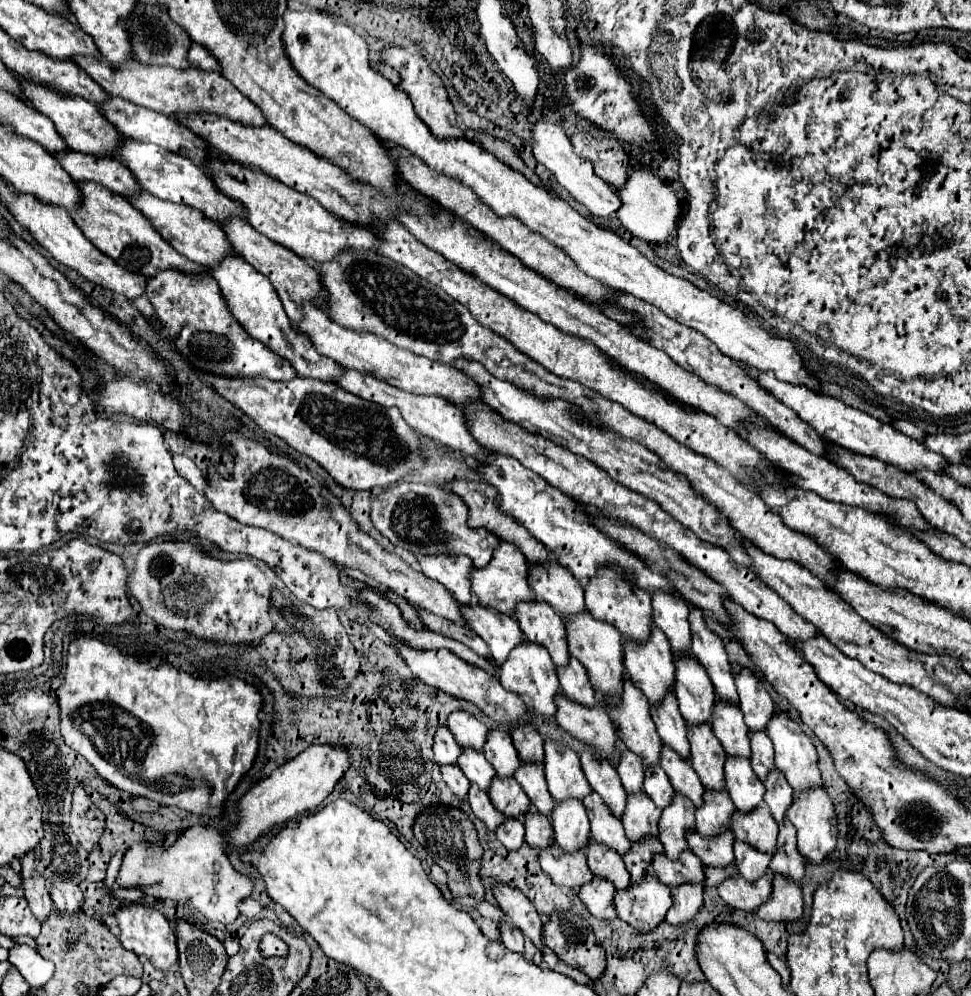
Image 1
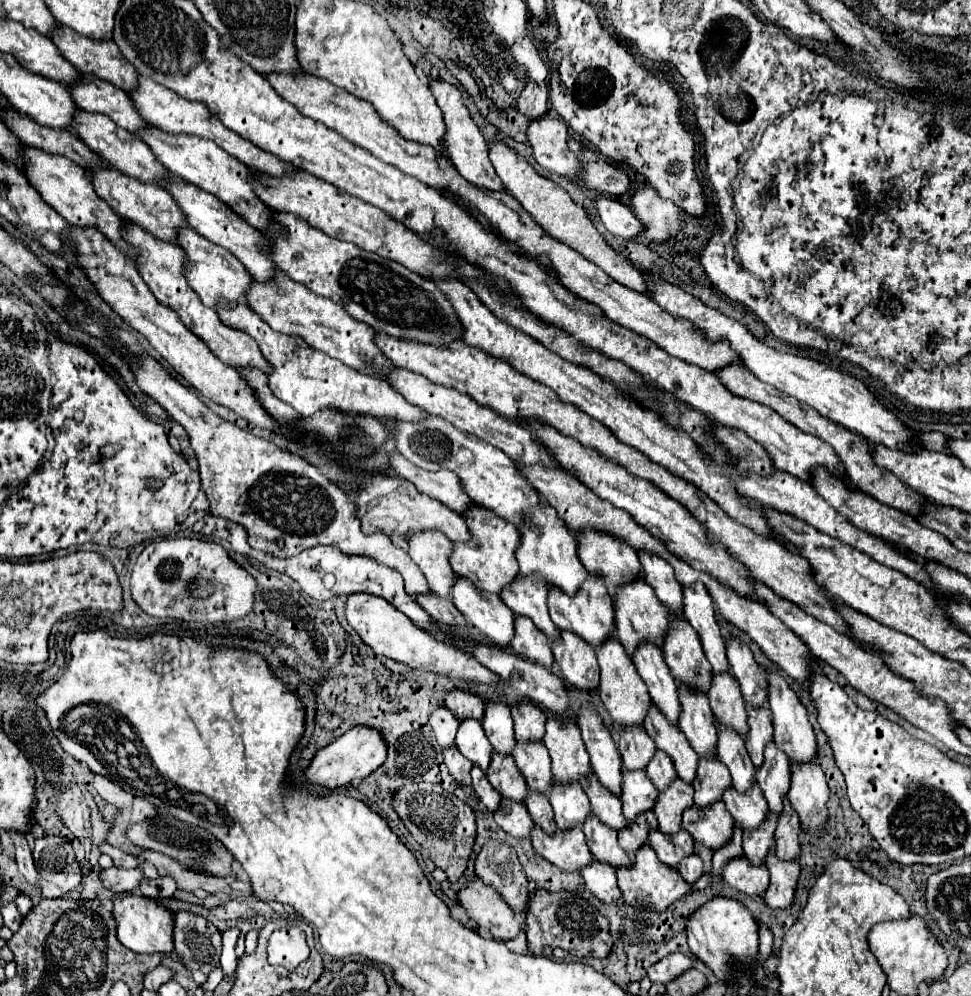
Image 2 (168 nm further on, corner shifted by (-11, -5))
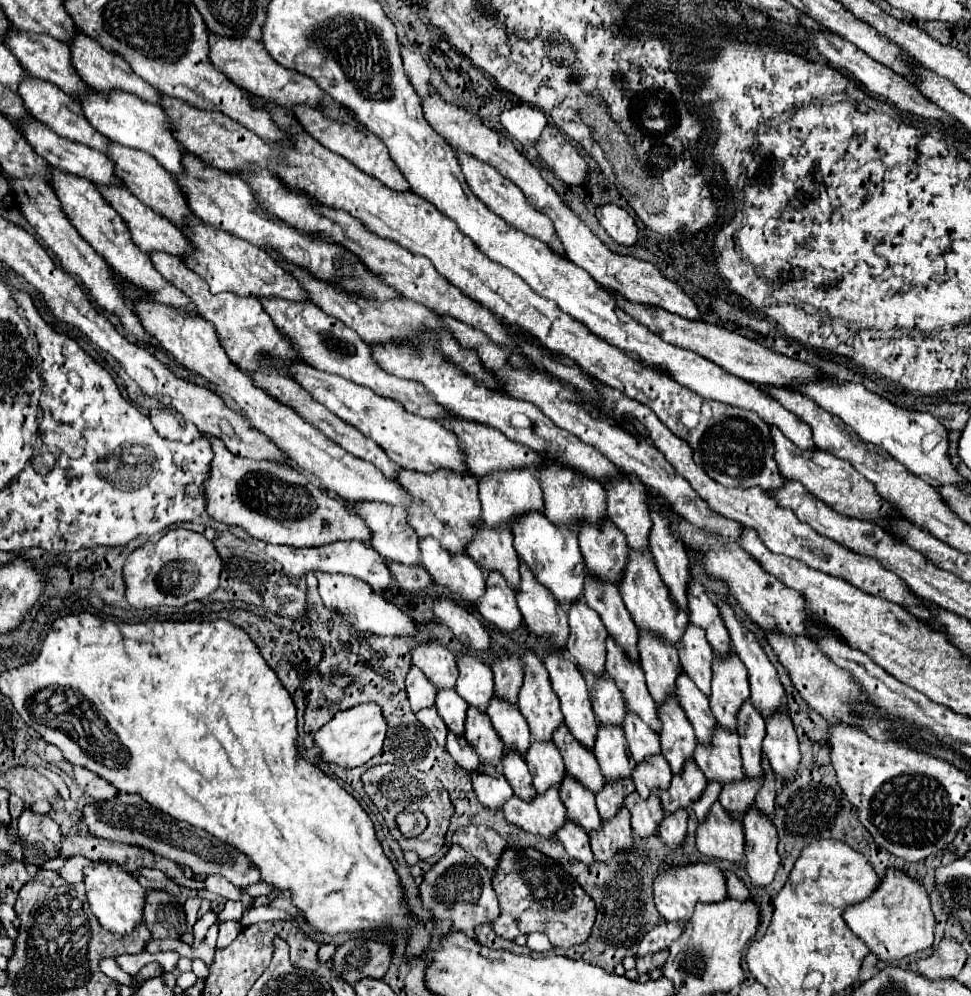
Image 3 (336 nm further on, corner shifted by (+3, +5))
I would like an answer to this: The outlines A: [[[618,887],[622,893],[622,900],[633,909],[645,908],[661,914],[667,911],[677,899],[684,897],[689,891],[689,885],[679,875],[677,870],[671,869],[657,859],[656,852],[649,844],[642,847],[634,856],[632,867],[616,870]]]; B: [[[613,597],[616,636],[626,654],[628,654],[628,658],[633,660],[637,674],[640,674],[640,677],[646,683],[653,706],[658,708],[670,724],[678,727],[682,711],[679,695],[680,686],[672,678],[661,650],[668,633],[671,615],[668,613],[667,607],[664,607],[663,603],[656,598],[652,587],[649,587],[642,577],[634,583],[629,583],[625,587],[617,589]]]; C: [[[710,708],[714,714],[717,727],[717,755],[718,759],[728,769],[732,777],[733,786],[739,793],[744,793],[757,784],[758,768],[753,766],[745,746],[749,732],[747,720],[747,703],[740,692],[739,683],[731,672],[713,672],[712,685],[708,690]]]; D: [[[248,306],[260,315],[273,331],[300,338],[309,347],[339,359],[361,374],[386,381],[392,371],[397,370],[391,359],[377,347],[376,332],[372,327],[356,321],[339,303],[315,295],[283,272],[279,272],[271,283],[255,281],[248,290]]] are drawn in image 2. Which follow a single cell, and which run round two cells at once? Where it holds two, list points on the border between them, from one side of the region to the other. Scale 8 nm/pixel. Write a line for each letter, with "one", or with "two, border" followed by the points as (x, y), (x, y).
A: one
B: two, border (660, 648), (652, 642), (642, 643), (632, 656), (633, 659)
C: two, border (716, 723), (729, 726), (745, 739)
D: one

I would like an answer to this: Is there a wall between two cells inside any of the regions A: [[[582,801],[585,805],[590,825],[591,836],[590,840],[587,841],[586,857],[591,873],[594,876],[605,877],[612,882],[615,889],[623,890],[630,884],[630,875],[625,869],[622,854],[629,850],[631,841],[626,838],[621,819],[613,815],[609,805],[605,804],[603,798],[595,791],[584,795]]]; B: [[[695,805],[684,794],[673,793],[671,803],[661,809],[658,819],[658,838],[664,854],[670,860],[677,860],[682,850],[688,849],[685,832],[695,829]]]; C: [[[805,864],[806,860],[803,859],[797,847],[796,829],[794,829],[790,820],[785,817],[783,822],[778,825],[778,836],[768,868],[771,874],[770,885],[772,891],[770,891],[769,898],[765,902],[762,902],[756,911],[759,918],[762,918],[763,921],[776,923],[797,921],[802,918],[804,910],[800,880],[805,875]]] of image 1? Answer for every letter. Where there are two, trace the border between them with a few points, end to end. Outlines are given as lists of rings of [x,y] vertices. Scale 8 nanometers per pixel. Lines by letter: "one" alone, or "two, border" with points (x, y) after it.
A: two, border (590, 839), (605, 843), (621, 855)
B: one
C: two, border (771, 874), (773, 872), (782, 873), (799, 883)

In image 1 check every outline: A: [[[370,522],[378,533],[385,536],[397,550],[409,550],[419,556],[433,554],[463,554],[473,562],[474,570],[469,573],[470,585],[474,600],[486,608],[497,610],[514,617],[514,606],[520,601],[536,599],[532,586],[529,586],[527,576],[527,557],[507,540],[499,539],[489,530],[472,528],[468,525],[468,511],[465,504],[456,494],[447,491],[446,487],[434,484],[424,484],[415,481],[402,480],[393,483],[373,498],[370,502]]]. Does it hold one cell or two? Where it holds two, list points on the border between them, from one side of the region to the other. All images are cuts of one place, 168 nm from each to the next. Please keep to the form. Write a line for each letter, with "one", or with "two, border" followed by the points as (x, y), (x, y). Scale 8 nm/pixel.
A: two, border (500, 539), (488, 562), (484, 566), (474, 568)

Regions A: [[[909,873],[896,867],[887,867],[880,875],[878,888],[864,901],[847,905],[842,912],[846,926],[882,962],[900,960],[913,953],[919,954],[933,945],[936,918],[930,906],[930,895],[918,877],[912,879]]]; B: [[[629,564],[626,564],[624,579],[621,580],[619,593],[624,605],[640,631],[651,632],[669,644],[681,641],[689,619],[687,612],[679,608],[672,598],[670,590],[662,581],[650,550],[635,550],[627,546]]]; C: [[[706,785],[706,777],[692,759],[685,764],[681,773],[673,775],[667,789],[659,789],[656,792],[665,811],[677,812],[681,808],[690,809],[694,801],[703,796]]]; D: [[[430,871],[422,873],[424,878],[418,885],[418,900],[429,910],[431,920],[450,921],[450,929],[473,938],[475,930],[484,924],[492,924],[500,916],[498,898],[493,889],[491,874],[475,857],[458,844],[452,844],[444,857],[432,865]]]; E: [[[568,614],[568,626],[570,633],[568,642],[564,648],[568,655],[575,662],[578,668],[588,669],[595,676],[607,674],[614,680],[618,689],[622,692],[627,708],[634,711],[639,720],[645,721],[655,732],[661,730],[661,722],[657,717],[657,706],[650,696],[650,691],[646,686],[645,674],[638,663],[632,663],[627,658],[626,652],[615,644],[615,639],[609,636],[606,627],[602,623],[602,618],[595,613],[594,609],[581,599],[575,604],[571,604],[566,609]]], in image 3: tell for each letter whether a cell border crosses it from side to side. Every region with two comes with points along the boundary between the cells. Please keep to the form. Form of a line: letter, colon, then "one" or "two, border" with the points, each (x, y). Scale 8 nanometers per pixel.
A: one
B: one
C: one
D: one
E: two, border (609, 636), (605, 639), (605, 673)

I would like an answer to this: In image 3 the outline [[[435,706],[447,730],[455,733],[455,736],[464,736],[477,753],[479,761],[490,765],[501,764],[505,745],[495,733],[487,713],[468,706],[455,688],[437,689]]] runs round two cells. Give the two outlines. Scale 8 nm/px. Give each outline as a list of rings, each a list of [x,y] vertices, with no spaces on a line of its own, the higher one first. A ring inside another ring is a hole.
[[[437,689],[435,706],[447,730],[455,733],[455,736],[464,736],[466,710],[469,706],[458,696],[456,689]]]
[[[467,707],[464,738],[483,764],[501,764],[505,745],[502,738],[495,733],[487,713]]]

